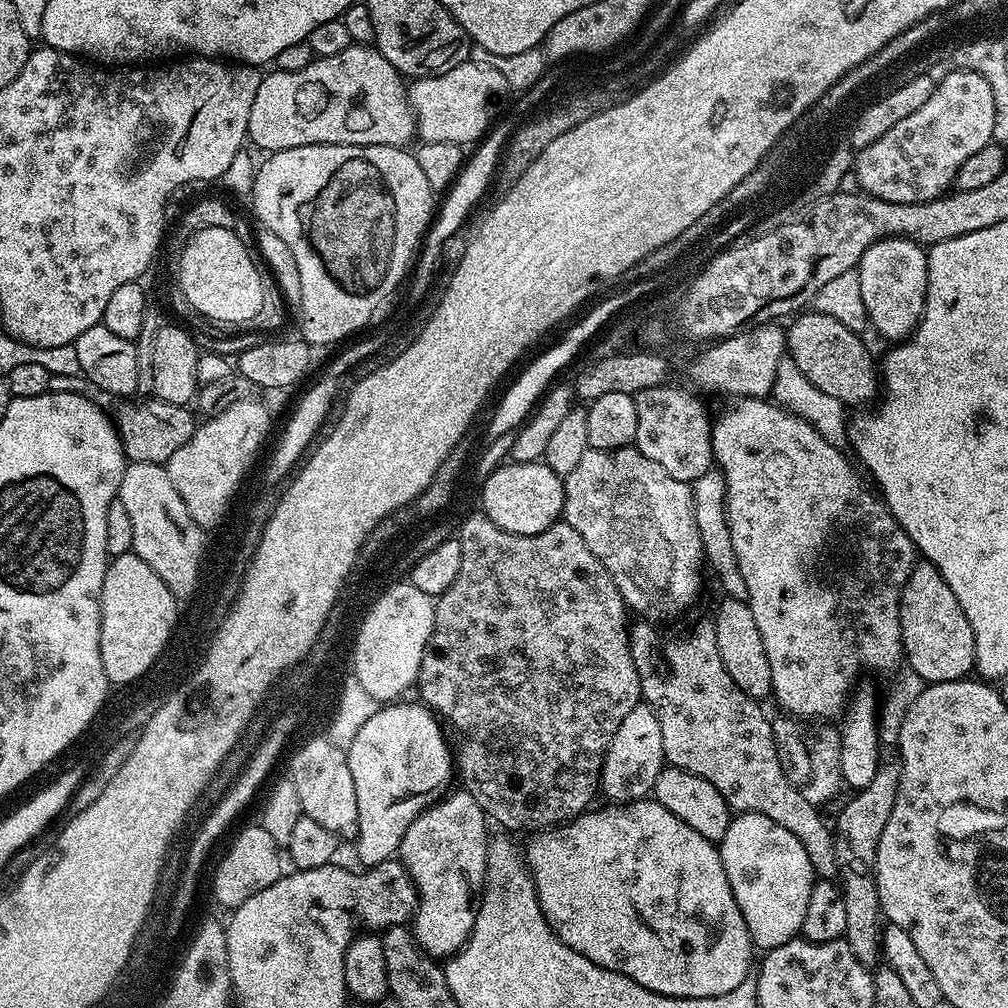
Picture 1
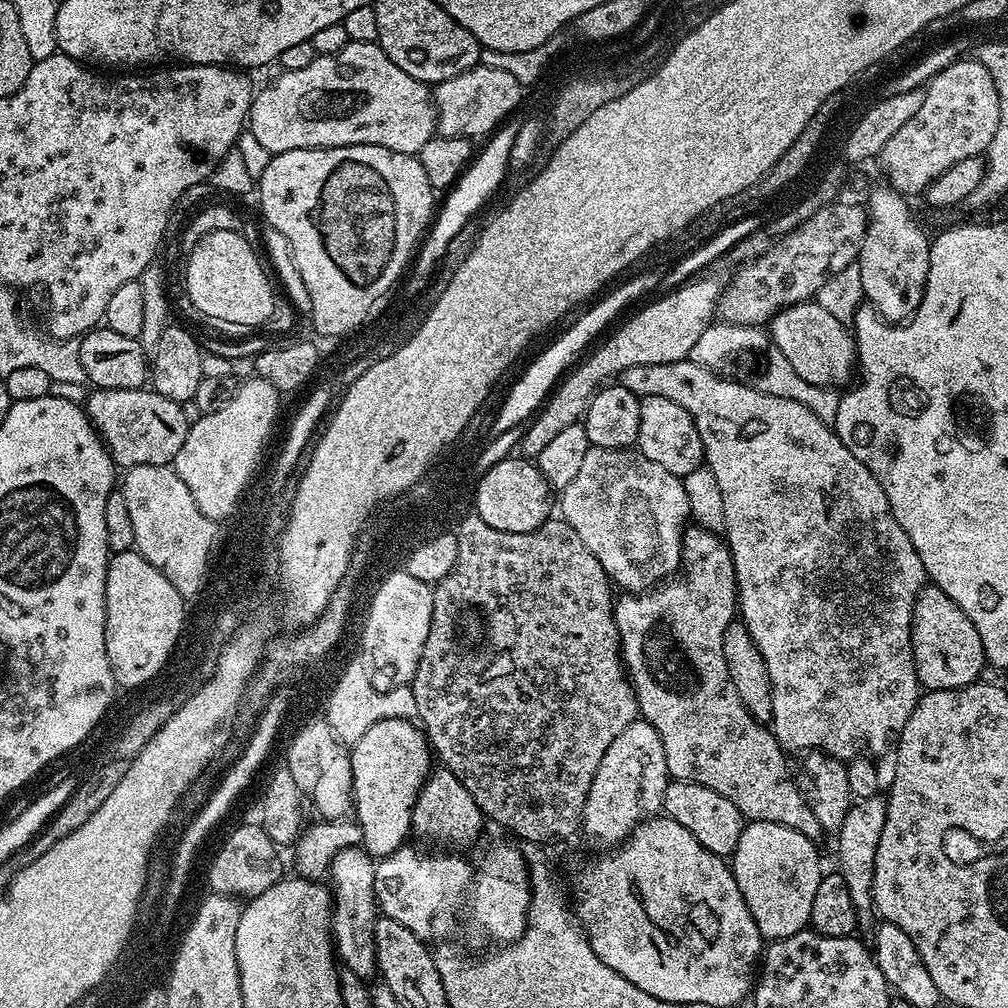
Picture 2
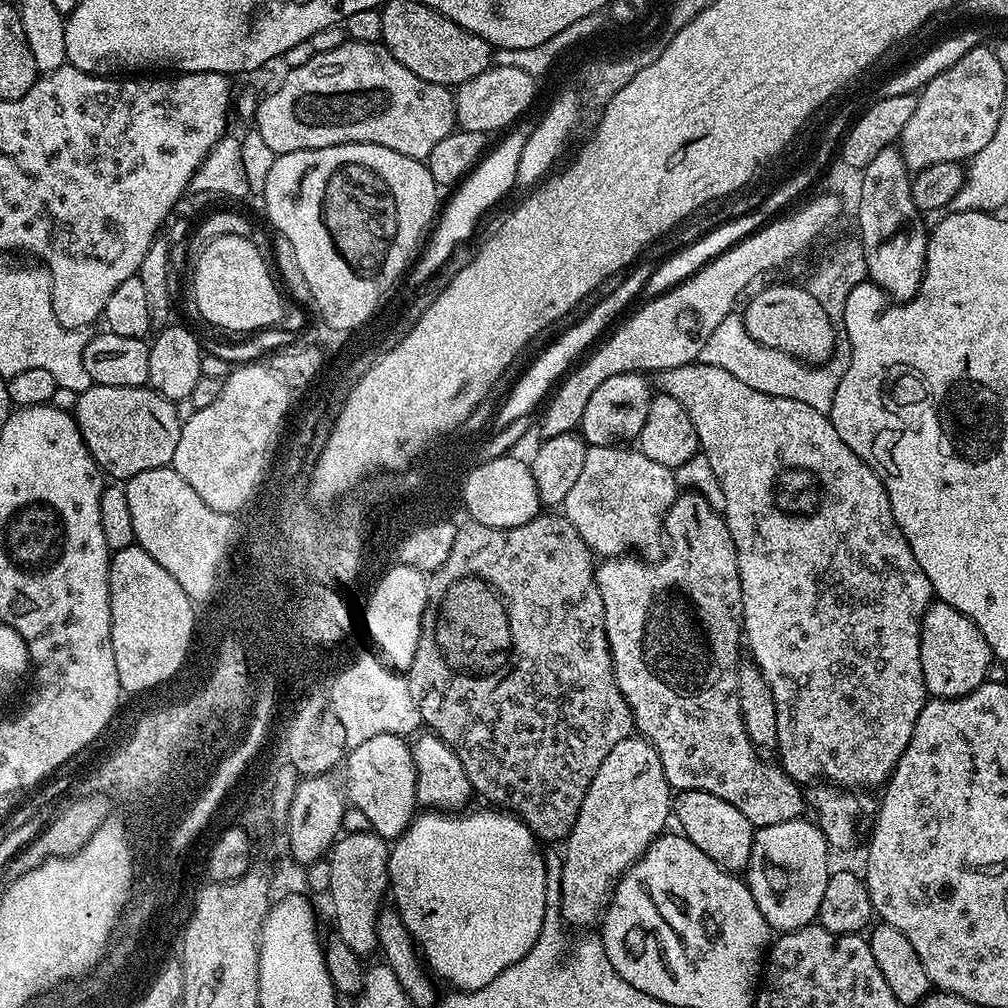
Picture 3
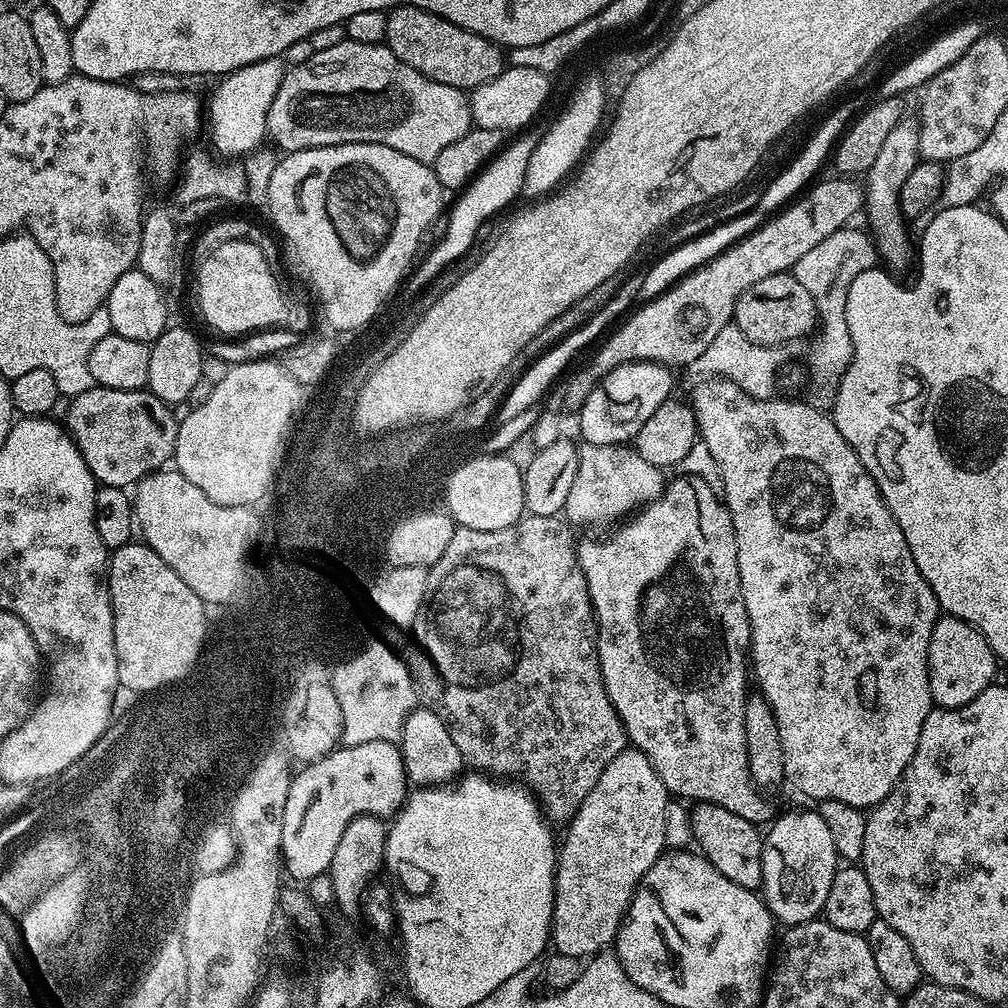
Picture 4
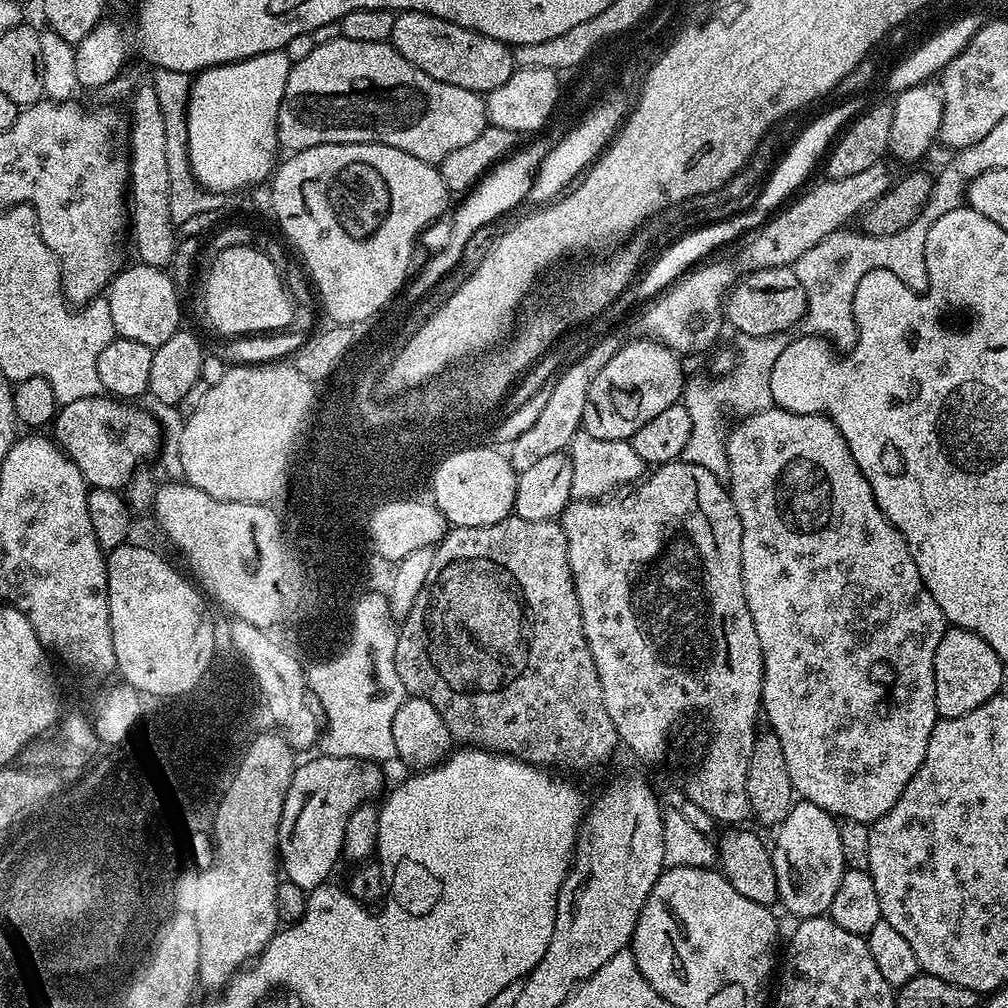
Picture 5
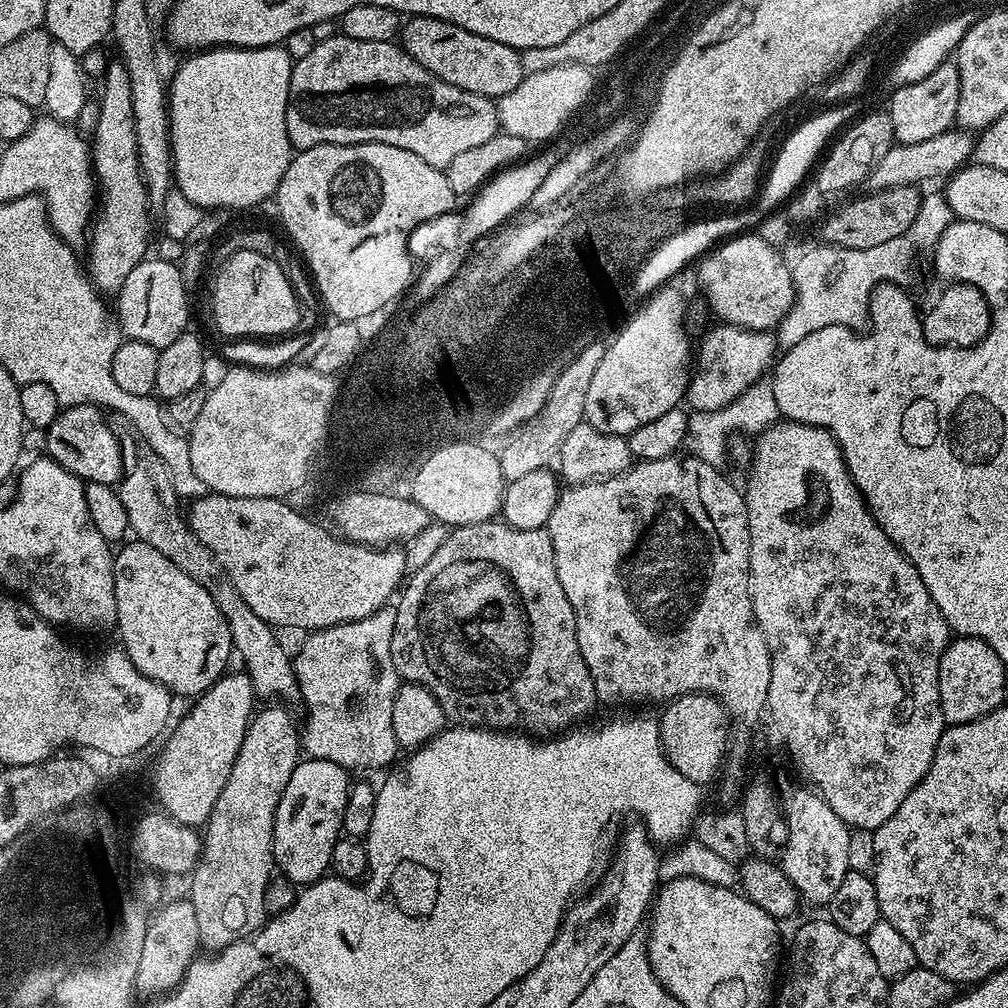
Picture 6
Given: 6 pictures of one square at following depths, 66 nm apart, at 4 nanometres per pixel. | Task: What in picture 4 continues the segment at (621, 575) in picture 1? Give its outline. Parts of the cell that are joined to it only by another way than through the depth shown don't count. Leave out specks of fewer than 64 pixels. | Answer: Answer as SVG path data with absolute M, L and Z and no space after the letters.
M581 443L579 450L578 474L574 478L574 486L570 486L570 494L566 497L566 506L563 510L563 515L573 525L611 525L627 517L633 510L657 500L664 492L665 473L646 462L646 458L642 458L642 454L638 454L635 447L622 444L594 446Z

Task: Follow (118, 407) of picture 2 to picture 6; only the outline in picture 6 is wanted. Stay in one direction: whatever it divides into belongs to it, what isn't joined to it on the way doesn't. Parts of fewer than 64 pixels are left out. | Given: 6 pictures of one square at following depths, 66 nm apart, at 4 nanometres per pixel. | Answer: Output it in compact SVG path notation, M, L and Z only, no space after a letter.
M75 404L72 408L64 408L46 430L47 459L58 462L58 466L70 470L89 484L119 485L120 477L124 475L124 459L117 433L108 429L104 416L105 413L94 404Z

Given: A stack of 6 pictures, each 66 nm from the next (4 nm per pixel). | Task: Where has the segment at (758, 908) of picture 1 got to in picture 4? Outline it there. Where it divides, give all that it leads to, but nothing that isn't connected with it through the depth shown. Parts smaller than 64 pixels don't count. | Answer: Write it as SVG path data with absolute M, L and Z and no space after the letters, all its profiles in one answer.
M819 811L788 812L779 816L767 829L769 832L763 833L762 899L779 923L781 920L784 926L791 926L817 919L823 913L838 857L829 827Z

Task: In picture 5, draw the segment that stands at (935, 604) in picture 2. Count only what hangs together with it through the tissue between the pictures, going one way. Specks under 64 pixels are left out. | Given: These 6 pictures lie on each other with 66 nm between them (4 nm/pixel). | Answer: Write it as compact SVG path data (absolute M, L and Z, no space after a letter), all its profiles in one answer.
M949 627L934 650L934 690L936 691L936 715L941 720L958 718L978 710L982 702L994 698L1004 684L1006 665L990 650L990 646L978 634L965 628Z

